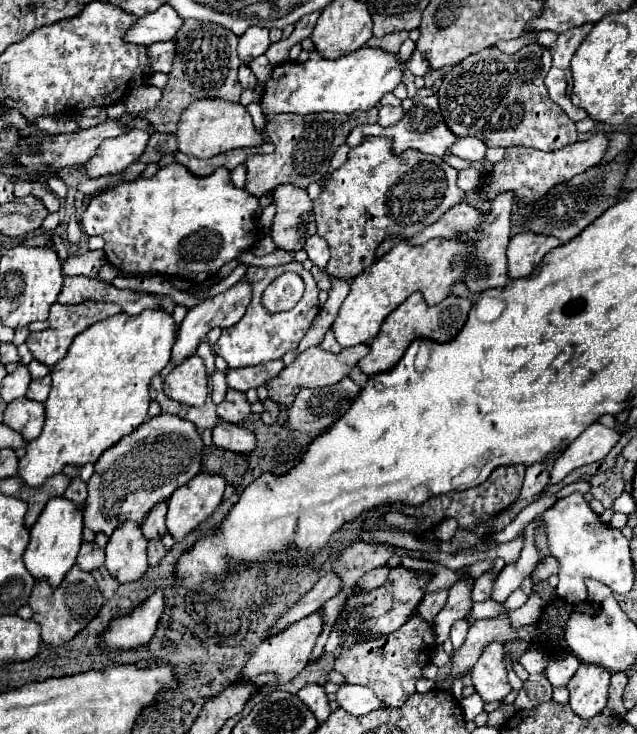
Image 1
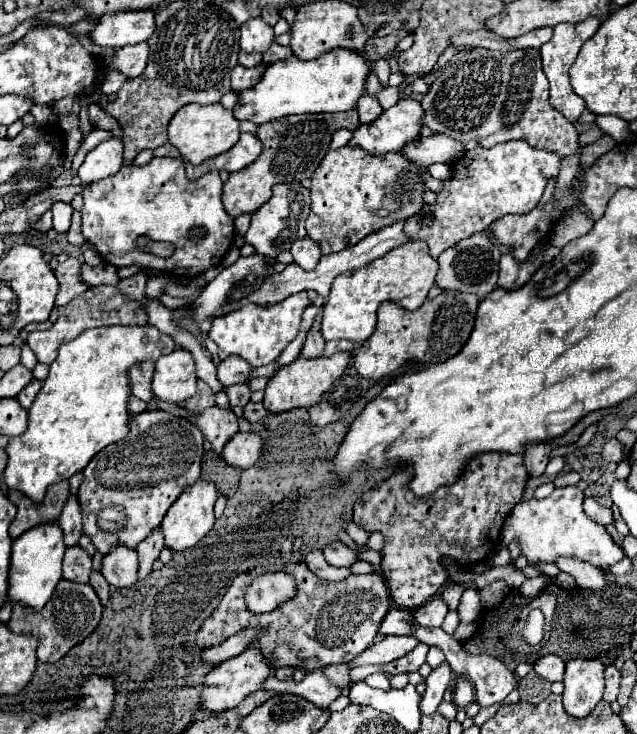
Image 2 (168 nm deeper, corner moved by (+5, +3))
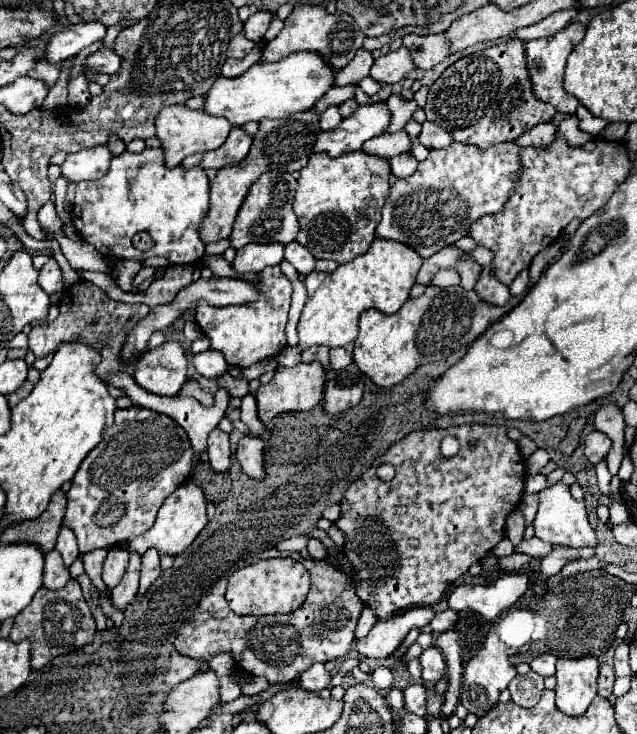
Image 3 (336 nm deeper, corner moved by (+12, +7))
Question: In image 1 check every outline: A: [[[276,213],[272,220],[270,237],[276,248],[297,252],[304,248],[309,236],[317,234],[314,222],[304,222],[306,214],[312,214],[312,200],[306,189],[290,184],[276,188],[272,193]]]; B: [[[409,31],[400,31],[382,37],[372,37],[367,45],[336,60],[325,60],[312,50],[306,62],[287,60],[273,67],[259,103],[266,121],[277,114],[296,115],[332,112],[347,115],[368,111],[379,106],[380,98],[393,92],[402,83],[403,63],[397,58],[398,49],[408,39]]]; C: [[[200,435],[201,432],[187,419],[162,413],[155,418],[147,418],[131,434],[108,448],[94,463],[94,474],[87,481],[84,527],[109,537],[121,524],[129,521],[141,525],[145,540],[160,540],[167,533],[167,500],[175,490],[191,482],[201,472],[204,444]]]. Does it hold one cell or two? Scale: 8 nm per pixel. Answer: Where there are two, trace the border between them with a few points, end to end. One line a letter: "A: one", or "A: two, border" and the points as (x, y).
A: one
B: two, border (366, 45), (382, 48), (396, 54)
C: two, border (166, 503), (159, 502), (147, 514), (141, 525)

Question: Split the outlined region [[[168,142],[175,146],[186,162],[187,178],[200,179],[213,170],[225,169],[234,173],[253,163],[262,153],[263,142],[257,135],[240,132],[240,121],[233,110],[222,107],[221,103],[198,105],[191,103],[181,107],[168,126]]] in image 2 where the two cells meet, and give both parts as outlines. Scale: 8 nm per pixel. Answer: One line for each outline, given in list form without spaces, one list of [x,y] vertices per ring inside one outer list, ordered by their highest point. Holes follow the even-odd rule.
[[[195,103],[185,105],[175,113],[168,126],[168,142],[178,149],[185,162],[194,165],[226,153],[239,141],[240,135],[240,121],[233,110],[222,107],[221,103],[205,106]]]
[[[241,132],[239,141],[226,153],[206,159],[203,163],[199,163],[199,165],[186,162],[187,178],[191,180],[200,179],[200,177],[213,170],[225,169],[230,174],[240,171],[247,167],[247,165],[250,165],[250,163],[253,163],[259,157],[259,154],[262,153],[262,149],[263,142],[259,140],[256,134]]]

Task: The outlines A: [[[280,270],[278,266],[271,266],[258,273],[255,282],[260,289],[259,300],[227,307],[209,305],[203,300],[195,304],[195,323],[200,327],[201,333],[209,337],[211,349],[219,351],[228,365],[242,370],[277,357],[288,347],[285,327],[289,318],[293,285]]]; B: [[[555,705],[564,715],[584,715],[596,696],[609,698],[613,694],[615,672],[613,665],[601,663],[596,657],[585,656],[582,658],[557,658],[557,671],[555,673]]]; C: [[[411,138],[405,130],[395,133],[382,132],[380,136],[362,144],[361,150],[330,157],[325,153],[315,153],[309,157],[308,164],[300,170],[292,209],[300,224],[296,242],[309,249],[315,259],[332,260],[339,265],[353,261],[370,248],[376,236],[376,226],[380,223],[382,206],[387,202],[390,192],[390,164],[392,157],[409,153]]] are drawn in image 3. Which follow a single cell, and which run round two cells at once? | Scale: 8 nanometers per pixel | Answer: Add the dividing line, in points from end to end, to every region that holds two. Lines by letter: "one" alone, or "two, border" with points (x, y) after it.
A: one
B: two, border (600, 664), (596, 679), (597, 695)
C: two, border (360, 150), (368, 154), (383, 156), (388, 160)

